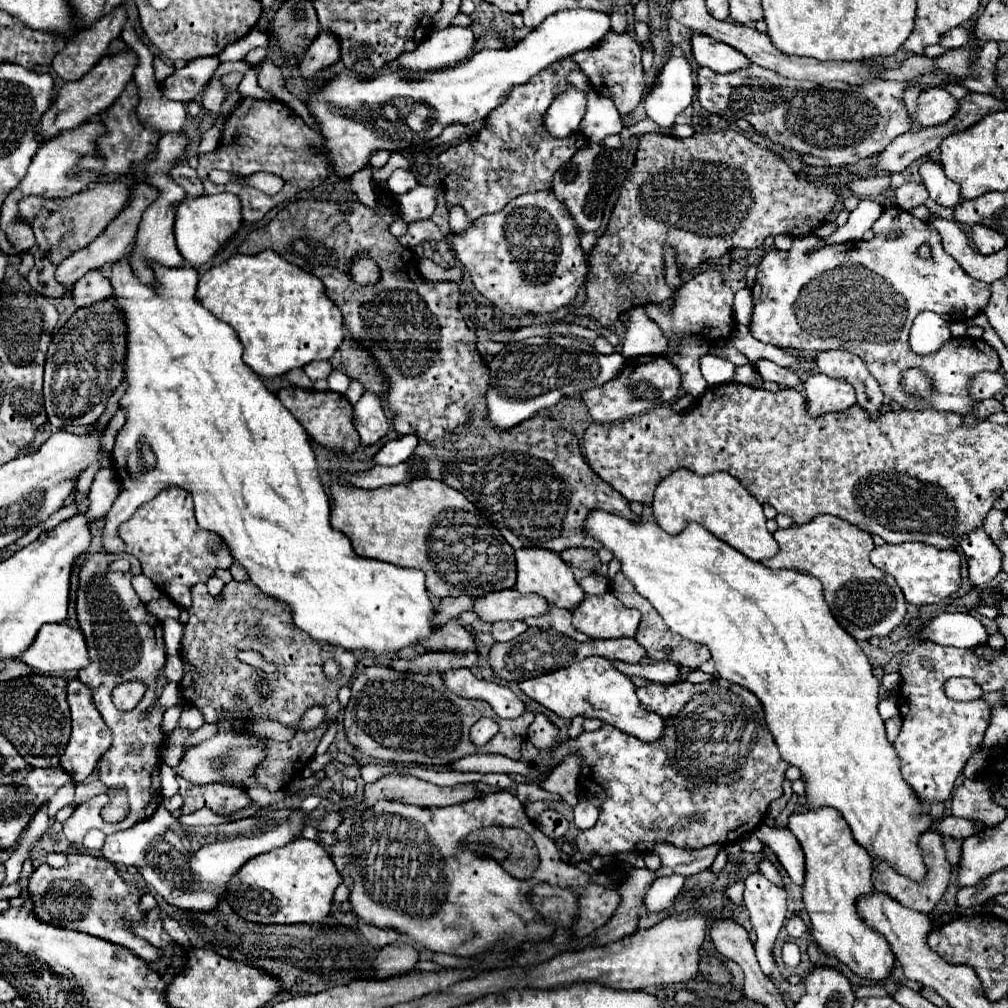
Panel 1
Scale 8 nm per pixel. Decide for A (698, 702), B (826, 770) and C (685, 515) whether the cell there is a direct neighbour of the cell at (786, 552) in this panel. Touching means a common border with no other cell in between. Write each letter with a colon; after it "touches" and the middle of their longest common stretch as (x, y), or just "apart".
A: apart
B: touches (822, 595)
C: touches (778, 548)

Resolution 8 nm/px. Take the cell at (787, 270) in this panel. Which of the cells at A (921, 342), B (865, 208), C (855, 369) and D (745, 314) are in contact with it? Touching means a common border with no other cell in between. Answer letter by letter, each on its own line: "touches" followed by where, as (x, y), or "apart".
A: touches (915, 317)
B: touches (843, 242)
C: touches (861, 359)
D: touches (752, 307)

